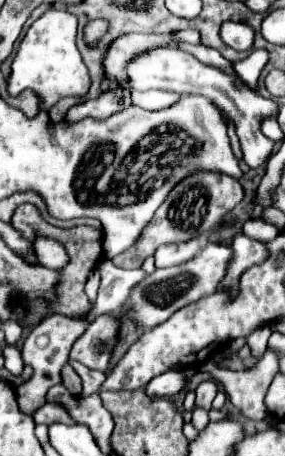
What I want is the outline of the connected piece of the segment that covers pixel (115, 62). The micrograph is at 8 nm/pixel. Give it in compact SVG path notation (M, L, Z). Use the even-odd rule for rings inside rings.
M194 29L178 31L178 33L166 33L166 35L142 35L142 33L124 33L118 39L114 39L104 55L104 73L112 75L122 83L126 79L126 63L142 51L160 47L160 45L172 45L172 41L186 41L186 43L200 43L200 35Z

